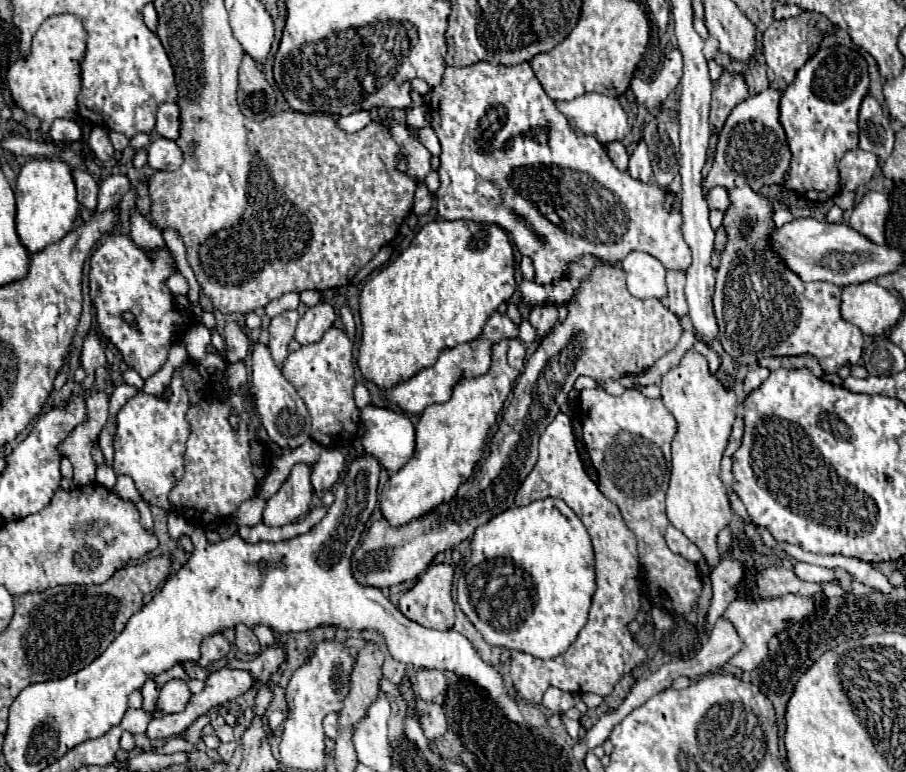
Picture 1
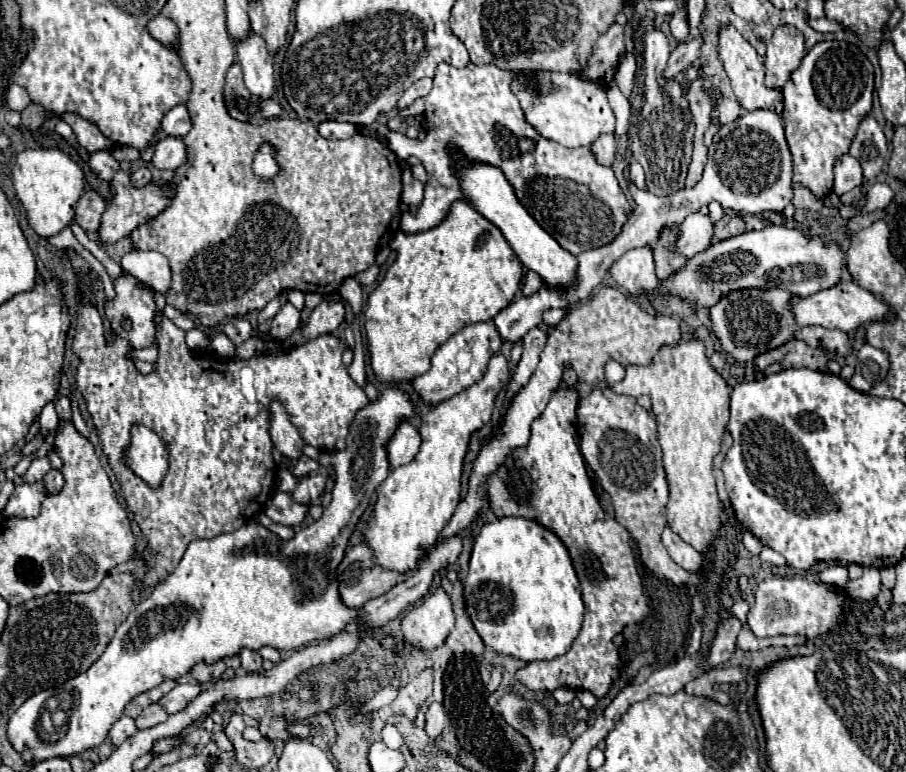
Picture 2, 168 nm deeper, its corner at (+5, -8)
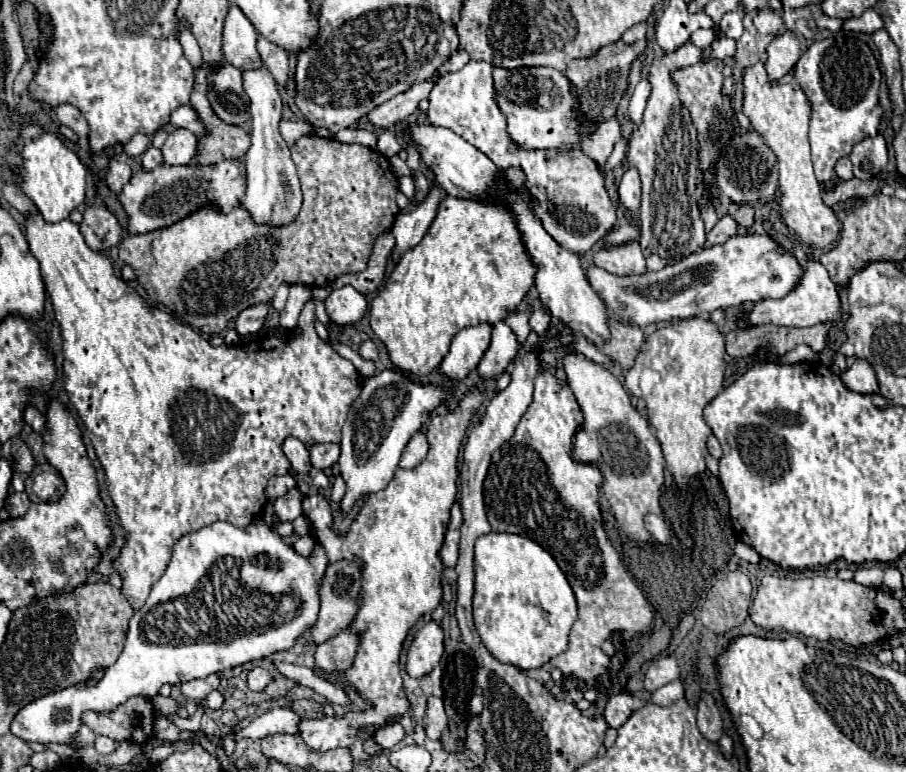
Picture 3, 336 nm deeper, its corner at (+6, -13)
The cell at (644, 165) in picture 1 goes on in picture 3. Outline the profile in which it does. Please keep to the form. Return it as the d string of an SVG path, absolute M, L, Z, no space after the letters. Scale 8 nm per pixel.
M634 166L624 172L620 186L618 186L618 194L620 194L620 202L624 204L624 208L628 210L640 208L640 176L638 176L638 170L634 170Z

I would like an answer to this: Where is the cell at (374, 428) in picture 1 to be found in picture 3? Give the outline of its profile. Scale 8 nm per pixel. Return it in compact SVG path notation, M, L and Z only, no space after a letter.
M416 432L410 438L410 442L404 448L404 452L402 452L400 468L414 468L414 466L418 466L418 462L422 462L422 458L426 458L426 454L428 454L426 436L422 432Z

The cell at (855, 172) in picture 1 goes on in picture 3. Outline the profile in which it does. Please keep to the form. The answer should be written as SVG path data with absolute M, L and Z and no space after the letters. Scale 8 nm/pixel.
M840 158L836 162L836 174L840 180L852 180L854 174L852 174L852 166L850 166L850 158Z

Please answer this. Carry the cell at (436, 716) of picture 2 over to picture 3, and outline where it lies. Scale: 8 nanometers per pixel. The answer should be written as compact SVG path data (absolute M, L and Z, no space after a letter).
M436 696L428 698L428 708L426 708L424 722L426 722L426 736L430 740L440 740L440 734L442 734L442 730L448 724L446 722L446 714L444 714L442 698L436 698Z

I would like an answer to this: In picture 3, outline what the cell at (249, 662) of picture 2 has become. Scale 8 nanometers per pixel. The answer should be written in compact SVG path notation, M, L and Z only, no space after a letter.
M256 666L256 668L252 668L252 670L248 672L246 680L248 680L248 688L250 688L250 690L264 690L266 684L272 680L272 676L268 674L268 670Z

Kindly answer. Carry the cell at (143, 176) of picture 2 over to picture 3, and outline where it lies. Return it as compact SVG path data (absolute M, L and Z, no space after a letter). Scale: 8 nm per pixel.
M150 146L150 148L142 154L142 168L144 168L146 172L150 172L150 170L158 168L160 164L162 164L162 152L160 152L158 148Z

